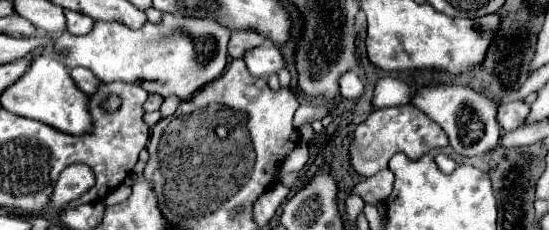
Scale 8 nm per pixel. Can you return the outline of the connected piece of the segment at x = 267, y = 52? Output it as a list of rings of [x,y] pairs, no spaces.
[[[270,43],[256,47],[254,51],[248,51],[244,55],[244,61],[248,65],[248,71],[256,77],[270,77],[286,67],[286,61],[284,61],[280,49]]]

